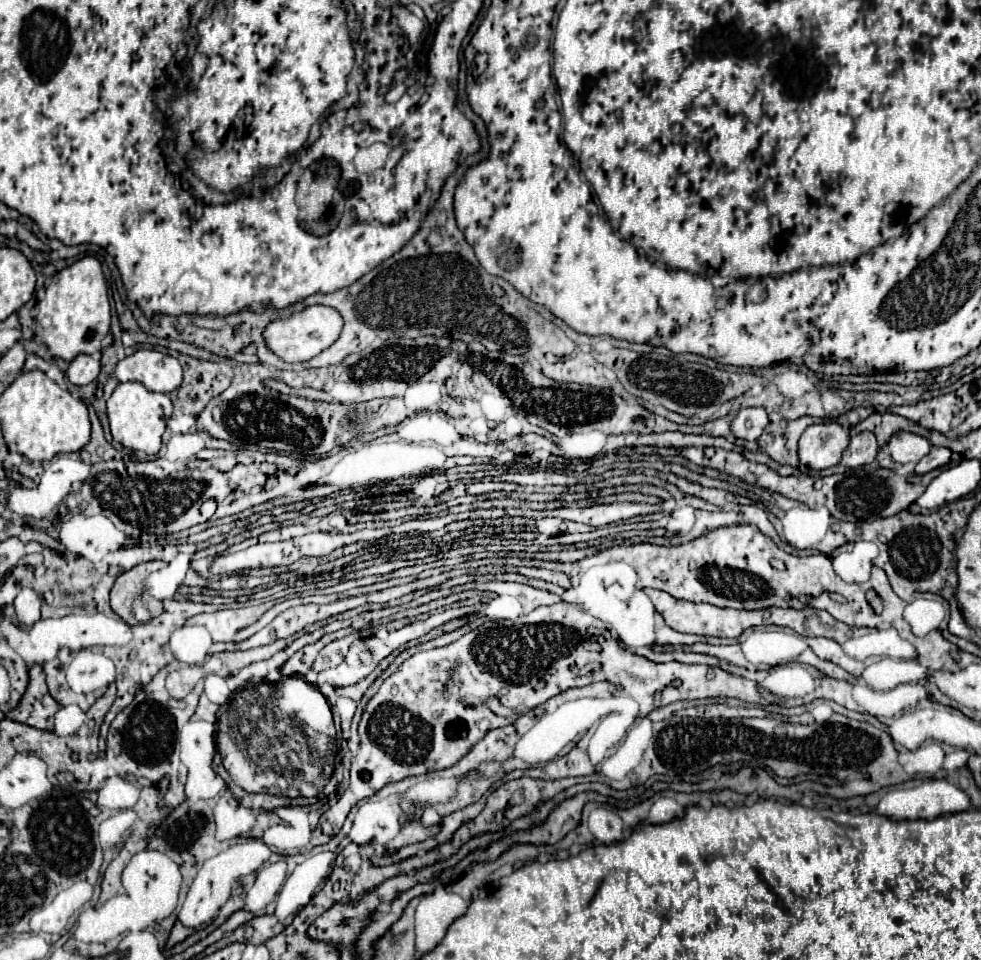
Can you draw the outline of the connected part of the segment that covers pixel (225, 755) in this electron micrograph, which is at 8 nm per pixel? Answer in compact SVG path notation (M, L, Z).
M300 677L236 691L218 719L216 743L228 775L238 787L248 791L240 799L244 807L272 811L276 807L300 805L300 799L290 797L314 797L322 789L327 797L336 790L332 773L338 745L332 709L324 695Z

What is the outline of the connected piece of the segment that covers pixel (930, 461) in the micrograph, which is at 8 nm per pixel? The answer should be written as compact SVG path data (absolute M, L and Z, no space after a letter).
M932 447L930 453L916 463L916 473L924 475L924 473L928 473L932 469L948 465L950 463L950 455L952 455L952 451L946 449L946 447Z

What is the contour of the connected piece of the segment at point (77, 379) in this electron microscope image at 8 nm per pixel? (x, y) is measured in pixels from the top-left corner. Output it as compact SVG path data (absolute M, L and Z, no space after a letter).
M78 355L68 365L68 381L74 385L88 385L92 383L100 373L100 361L92 355Z

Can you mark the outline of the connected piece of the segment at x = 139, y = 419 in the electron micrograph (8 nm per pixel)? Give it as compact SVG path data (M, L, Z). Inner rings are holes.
M138 381L118 383L108 399L108 419L114 441L122 443L130 451L140 451L146 455L156 455L160 449L160 437L166 429L166 421L172 413L172 401L164 393L152 393Z

